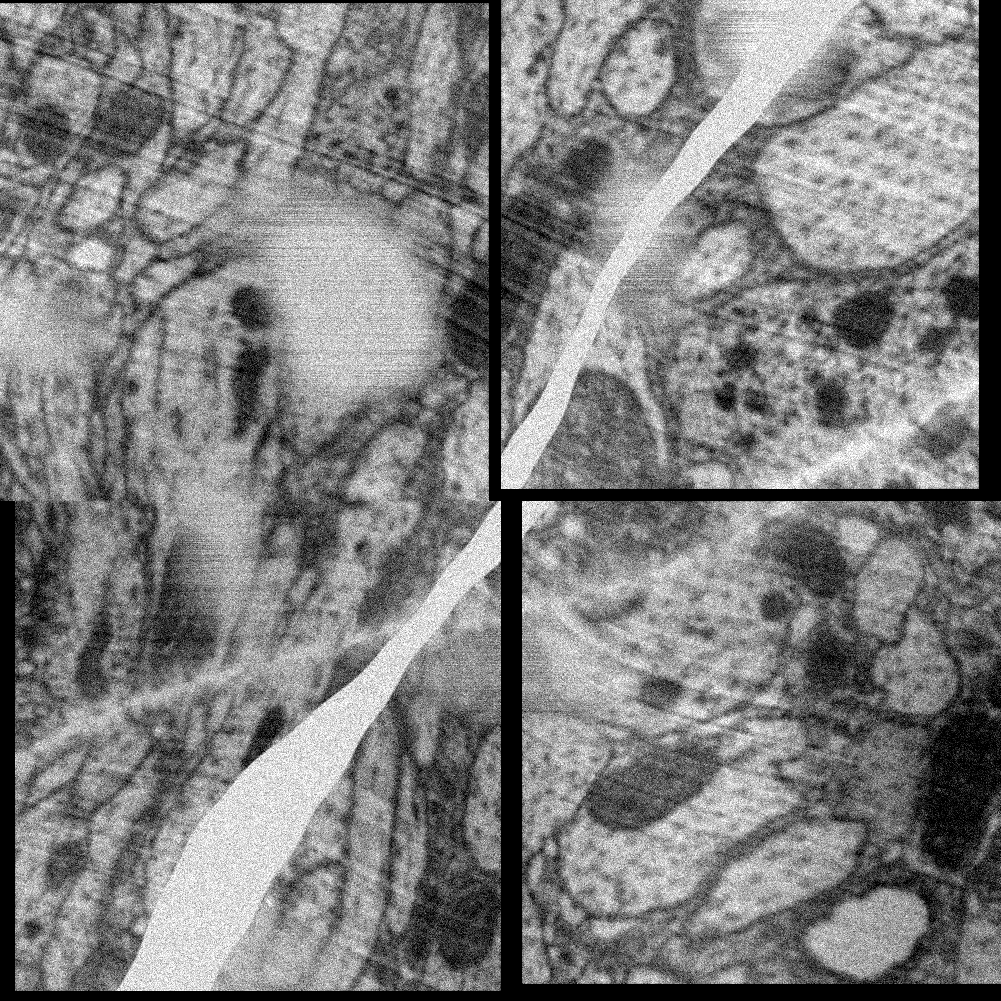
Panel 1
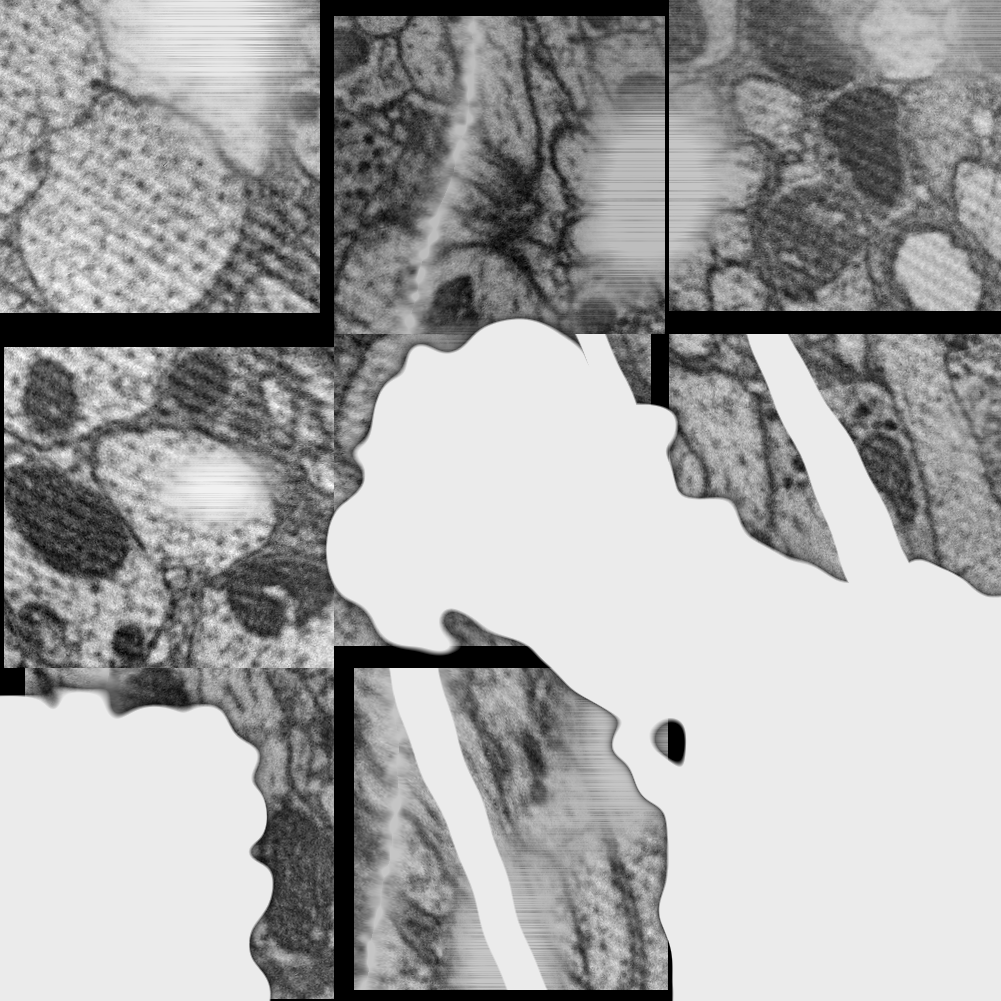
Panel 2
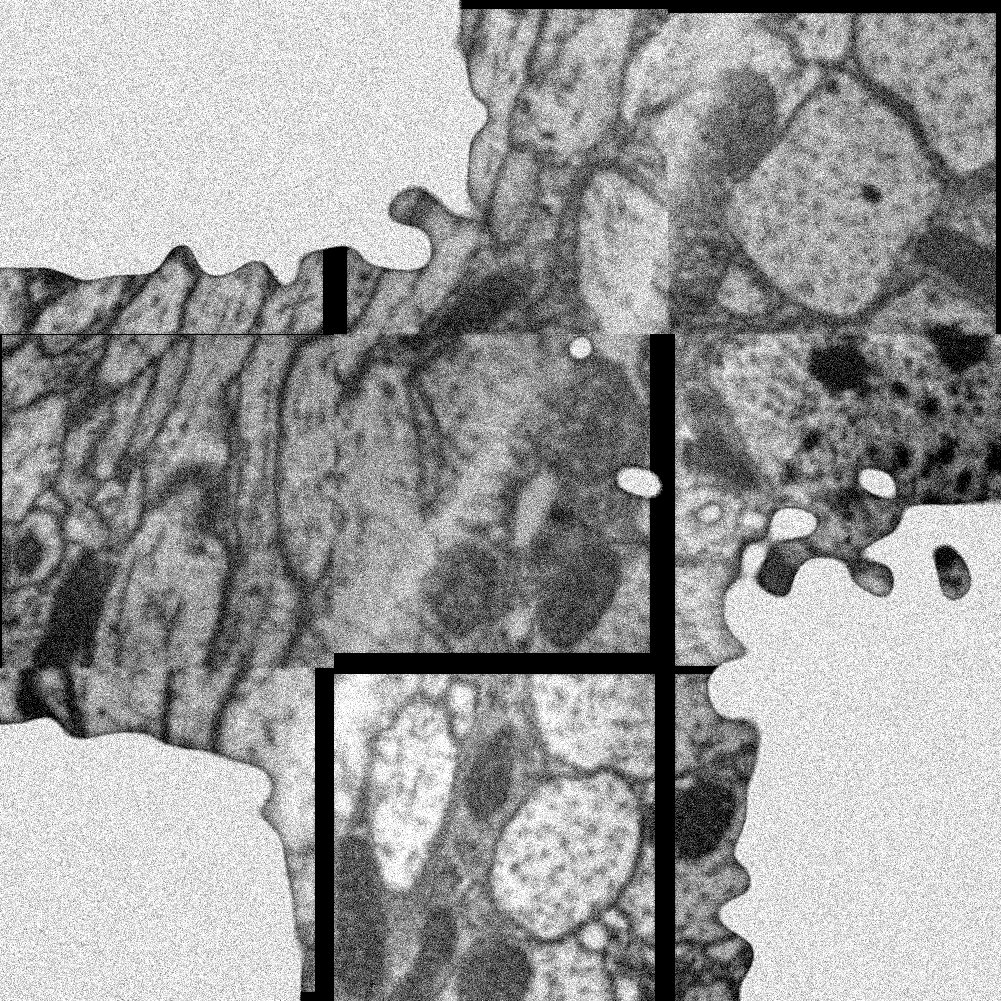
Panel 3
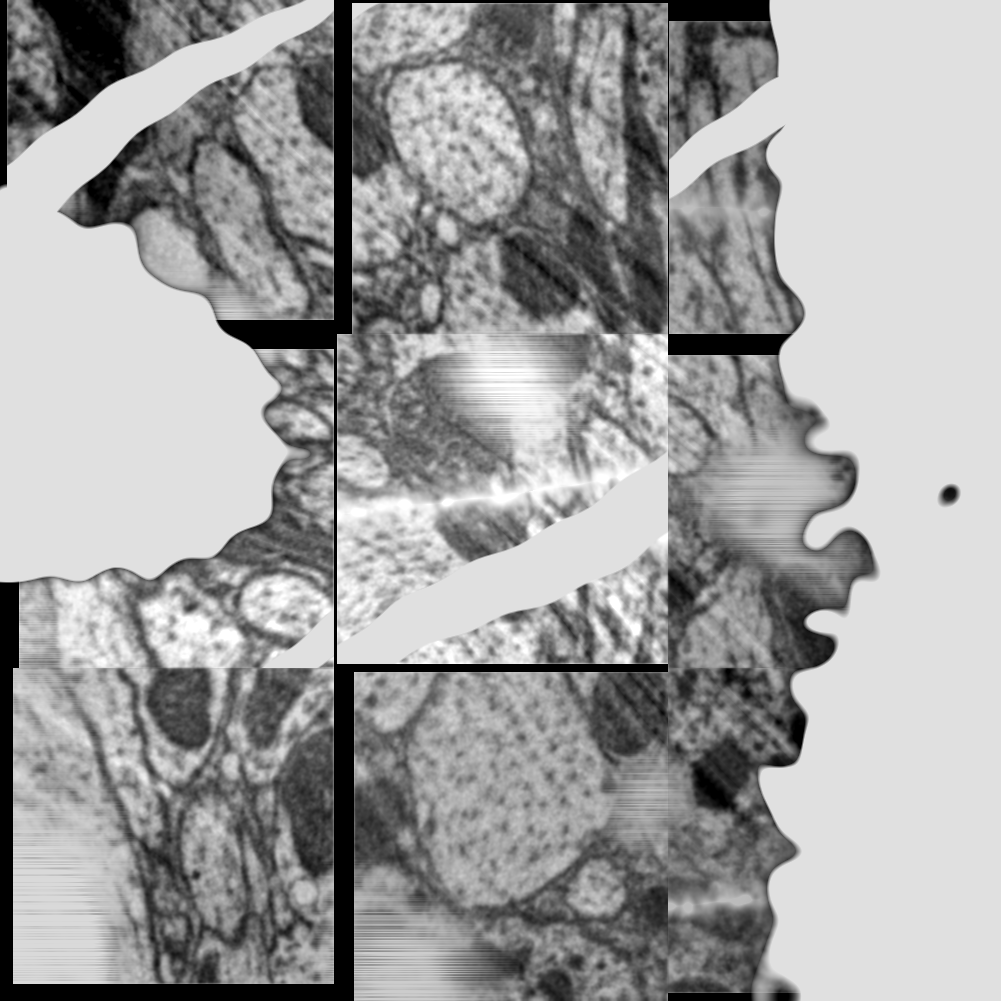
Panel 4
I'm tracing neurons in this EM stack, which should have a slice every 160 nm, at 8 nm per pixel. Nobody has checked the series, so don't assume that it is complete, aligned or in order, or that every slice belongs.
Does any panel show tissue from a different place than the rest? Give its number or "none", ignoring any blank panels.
none

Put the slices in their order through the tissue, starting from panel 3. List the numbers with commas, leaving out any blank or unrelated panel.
3, 4, 1, 2

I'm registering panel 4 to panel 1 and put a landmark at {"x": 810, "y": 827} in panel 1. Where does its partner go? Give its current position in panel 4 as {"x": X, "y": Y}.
{"x": 217, "y": 136}

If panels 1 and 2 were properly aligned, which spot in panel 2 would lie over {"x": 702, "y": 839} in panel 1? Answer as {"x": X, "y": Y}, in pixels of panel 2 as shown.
{"x": 29, "y": 586}

